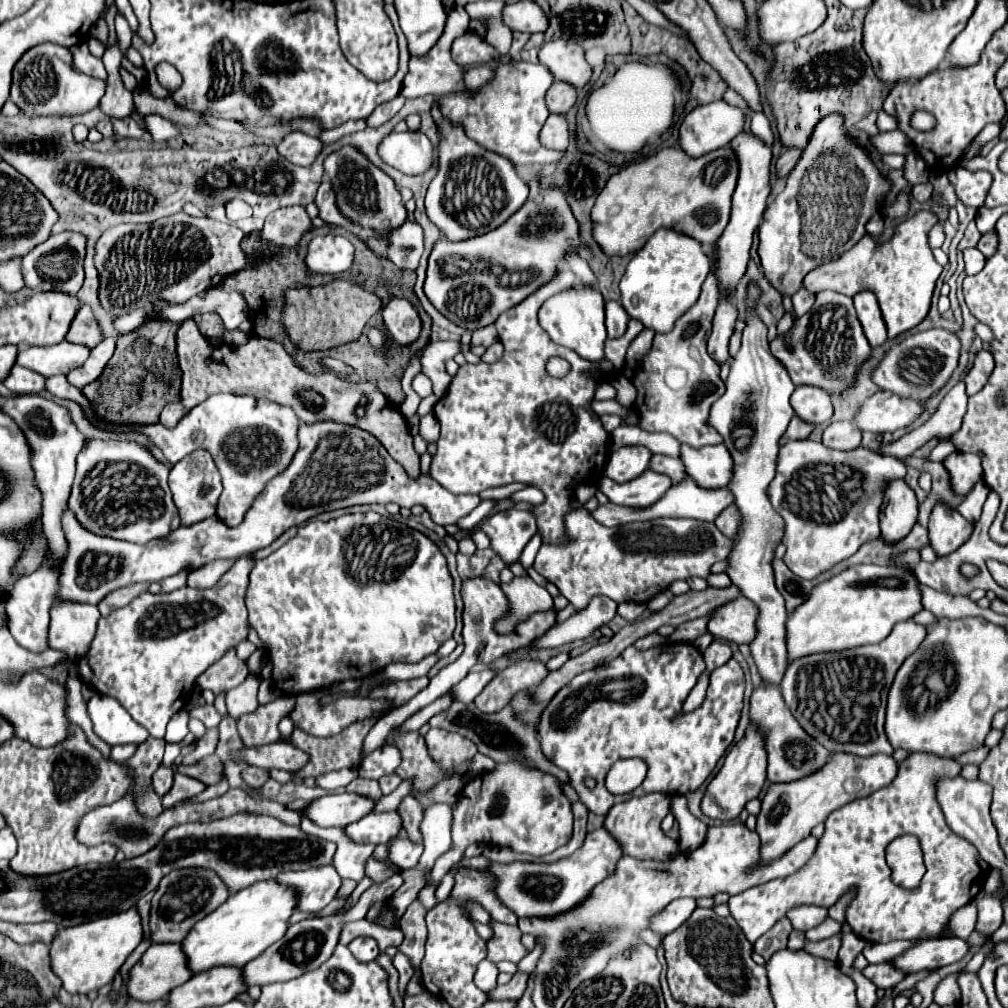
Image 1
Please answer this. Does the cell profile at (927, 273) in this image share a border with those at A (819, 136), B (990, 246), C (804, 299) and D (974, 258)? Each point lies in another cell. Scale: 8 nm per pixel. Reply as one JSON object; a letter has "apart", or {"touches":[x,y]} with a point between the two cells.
{"A":{"touches":[831,260]},"B":"apart","C":{"touches":[808,290]},"D":"apart"}

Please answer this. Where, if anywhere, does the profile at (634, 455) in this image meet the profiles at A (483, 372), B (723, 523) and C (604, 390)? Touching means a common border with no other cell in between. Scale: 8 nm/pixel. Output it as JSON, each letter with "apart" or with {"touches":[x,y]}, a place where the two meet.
{"A":{"touches":[605,463]},"B":"apart","C":"apart"}

